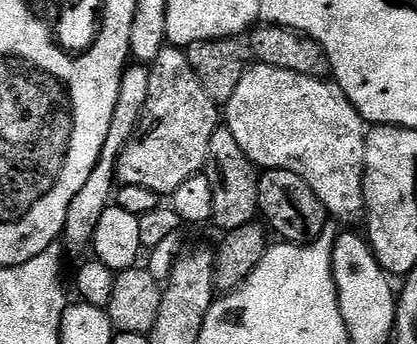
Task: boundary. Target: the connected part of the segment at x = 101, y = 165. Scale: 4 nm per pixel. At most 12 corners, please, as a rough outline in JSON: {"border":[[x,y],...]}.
{"border":[[145,70],[121,76],[105,148],[69,204],[62,237],[87,250],[112,205],[115,169],[139,127]]}

